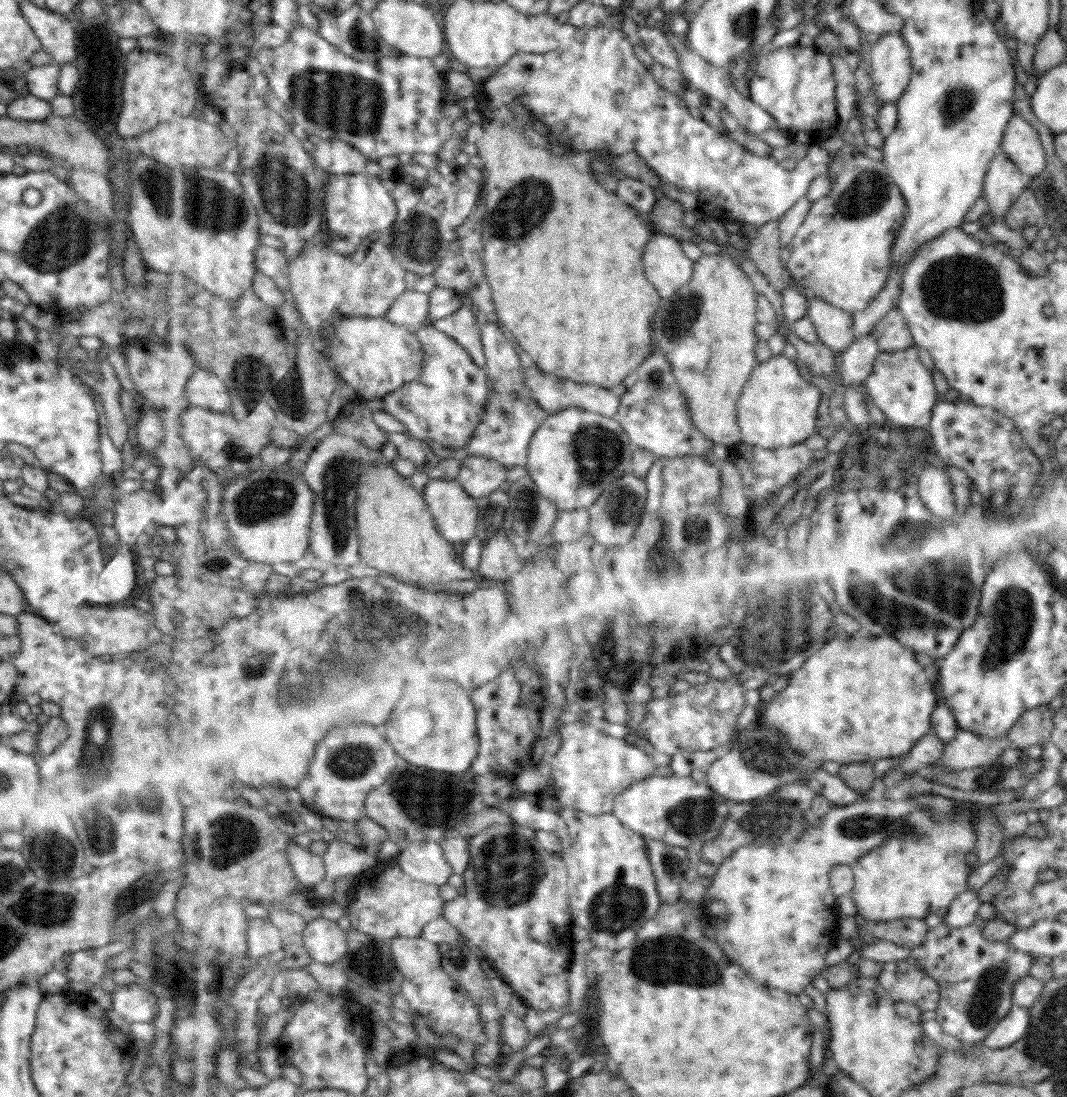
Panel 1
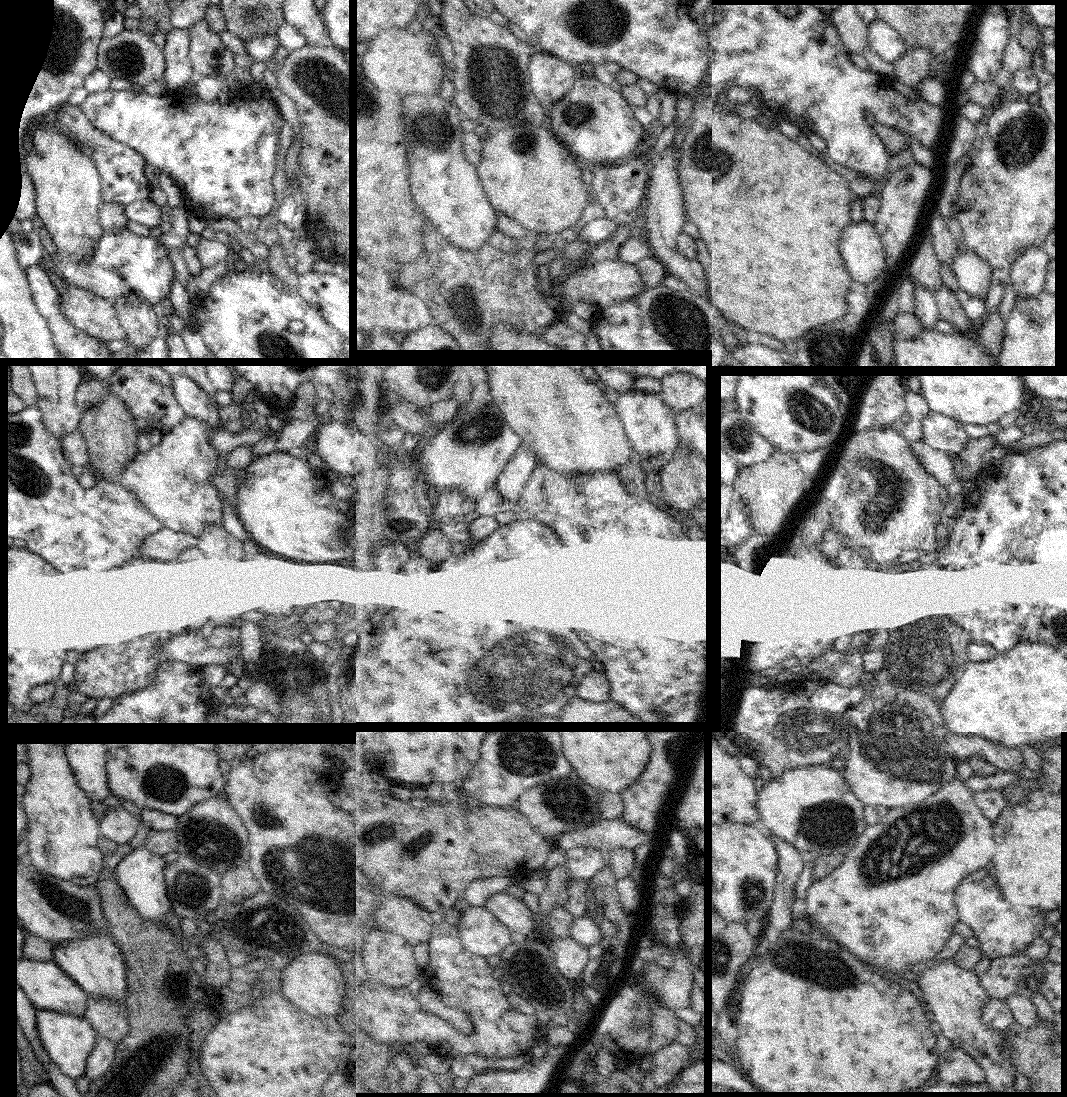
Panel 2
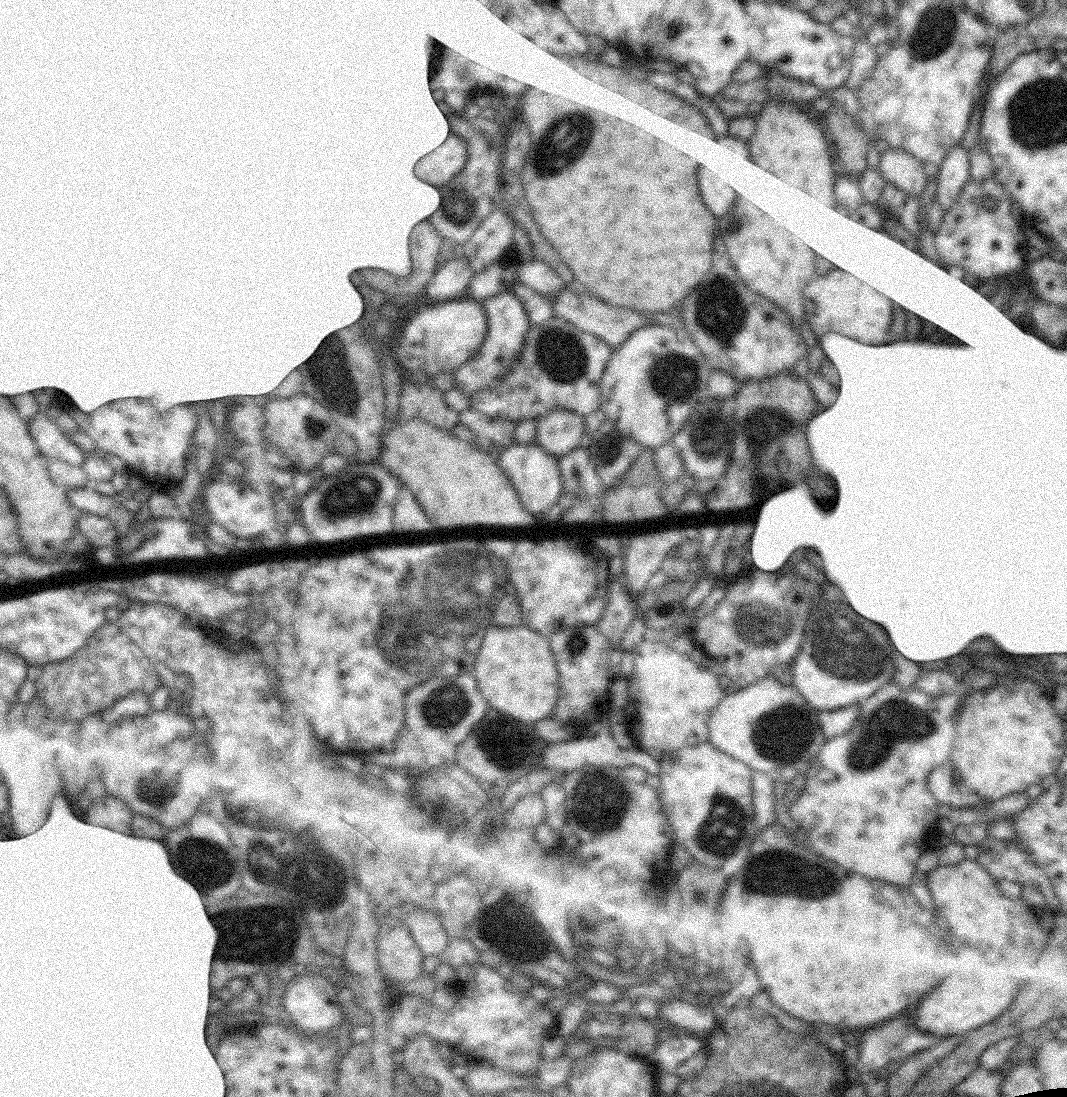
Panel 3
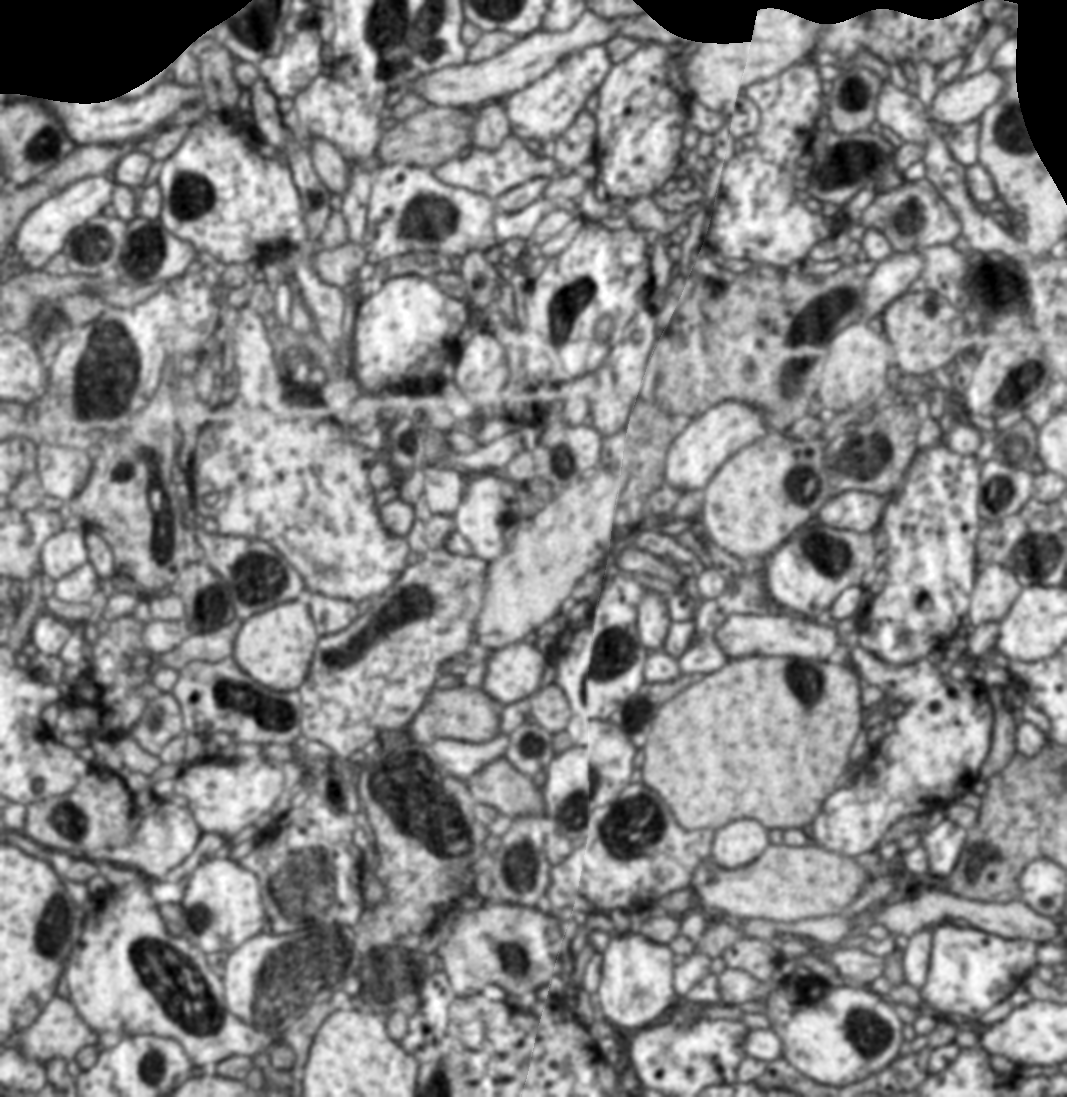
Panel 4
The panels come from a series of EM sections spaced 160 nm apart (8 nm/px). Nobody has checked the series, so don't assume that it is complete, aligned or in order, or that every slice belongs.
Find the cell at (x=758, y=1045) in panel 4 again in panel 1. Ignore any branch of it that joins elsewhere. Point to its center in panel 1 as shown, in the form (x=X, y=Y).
(x=856, y=364)

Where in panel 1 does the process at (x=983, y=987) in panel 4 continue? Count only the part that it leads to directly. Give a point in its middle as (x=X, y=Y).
(x=797, y=85)

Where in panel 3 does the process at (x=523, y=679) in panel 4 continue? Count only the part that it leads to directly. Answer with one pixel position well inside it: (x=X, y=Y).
(x=538, y=476)

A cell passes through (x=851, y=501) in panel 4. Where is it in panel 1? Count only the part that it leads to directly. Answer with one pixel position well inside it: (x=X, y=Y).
(x=336, y=157)

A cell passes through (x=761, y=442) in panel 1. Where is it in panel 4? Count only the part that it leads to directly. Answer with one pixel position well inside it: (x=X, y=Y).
(x=636, y=985)

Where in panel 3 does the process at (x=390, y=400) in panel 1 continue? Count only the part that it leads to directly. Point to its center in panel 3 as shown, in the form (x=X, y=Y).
(x=509, y=323)

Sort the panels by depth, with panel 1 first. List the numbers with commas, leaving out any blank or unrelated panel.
1, 3, 2, 4

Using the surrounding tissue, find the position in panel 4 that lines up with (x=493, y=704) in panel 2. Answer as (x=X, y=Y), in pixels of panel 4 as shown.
(x=285, y=538)

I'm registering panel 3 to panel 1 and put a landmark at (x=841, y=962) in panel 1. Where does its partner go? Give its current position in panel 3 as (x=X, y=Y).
(x=952, y=851)

